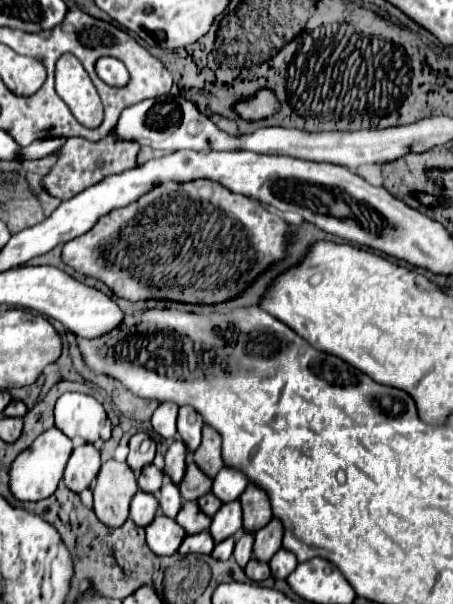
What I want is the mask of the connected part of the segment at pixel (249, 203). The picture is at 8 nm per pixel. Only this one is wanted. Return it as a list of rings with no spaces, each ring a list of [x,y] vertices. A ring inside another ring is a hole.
[[[168,181],[168,183],[154,187],[150,193],[146,193],[146,197],[142,197],[142,201],[136,201],[134,205],[128,205],[126,209],[116,209],[114,213],[102,217],[88,233],[68,241],[62,249],[62,259],[64,259],[64,263],[74,267],[76,271],[90,275],[90,277],[96,277],[102,283],[106,283],[114,291],[114,295],[130,299],[130,301],[142,301],[142,299],[154,297],[154,299],[172,299],[172,301],[186,301],[186,303],[220,303],[220,301],[226,301],[226,299],[238,295],[260,271],[264,271],[272,261],[276,261],[284,255],[286,233],[288,233],[288,223],[282,217],[266,211],[258,201],[252,201],[250,197],[232,193],[226,187],[212,183],[212,181],[190,181],[190,183]]]

